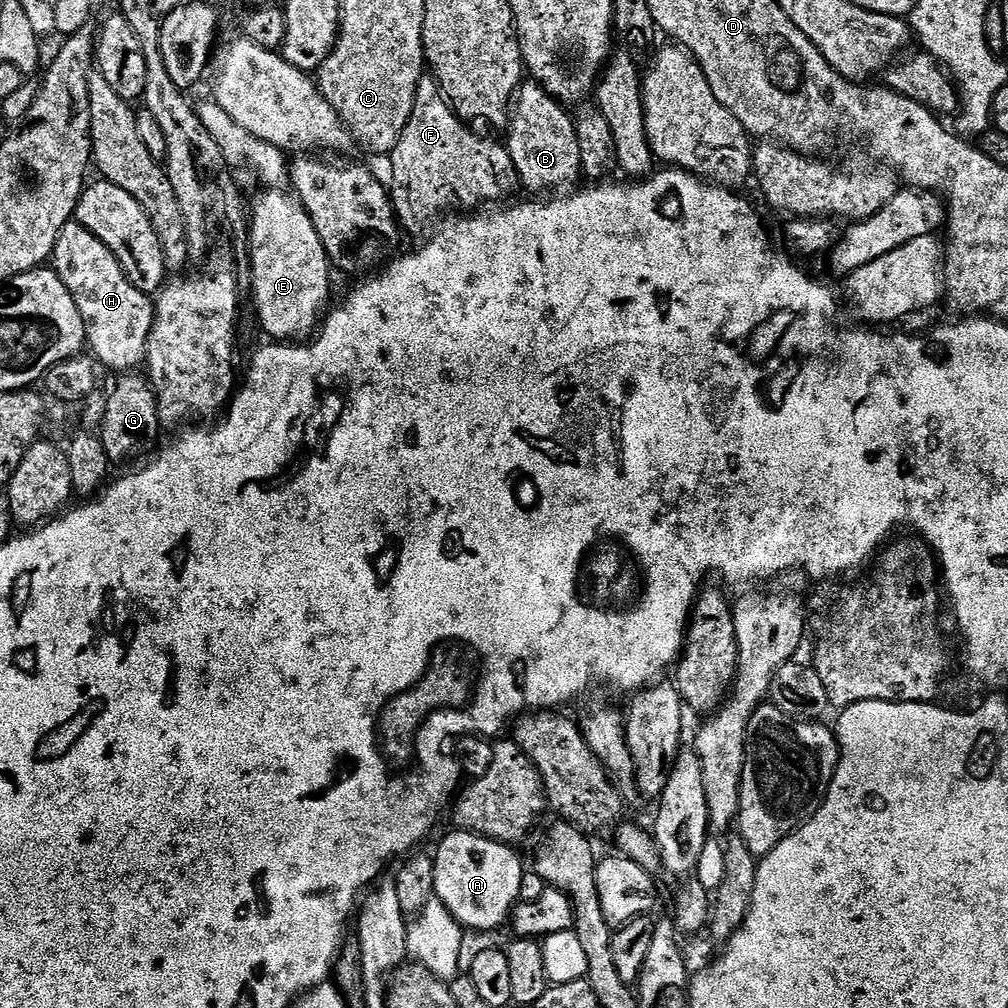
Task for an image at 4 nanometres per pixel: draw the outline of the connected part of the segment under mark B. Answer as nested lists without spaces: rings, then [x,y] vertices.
[[[534,82],[521,83],[512,97],[510,119],[506,124],[506,147],[515,179],[532,192],[540,192],[543,188],[564,188],[581,179],[576,126],[573,117],[568,117],[563,111],[567,112],[560,101]]]

